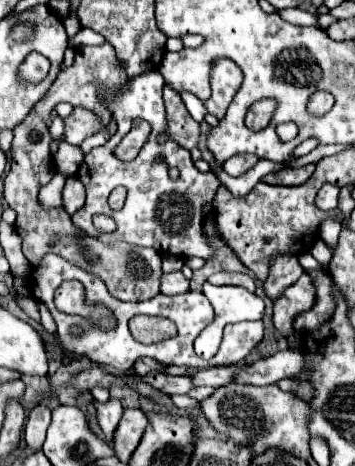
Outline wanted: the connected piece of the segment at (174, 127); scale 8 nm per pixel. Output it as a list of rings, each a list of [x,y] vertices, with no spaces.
[[[164,87],[164,105],[166,105],[166,131],[158,137],[158,141],[164,143],[166,139],[172,139],[188,151],[194,149],[200,139],[200,123],[190,117],[180,95],[170,87]]]

